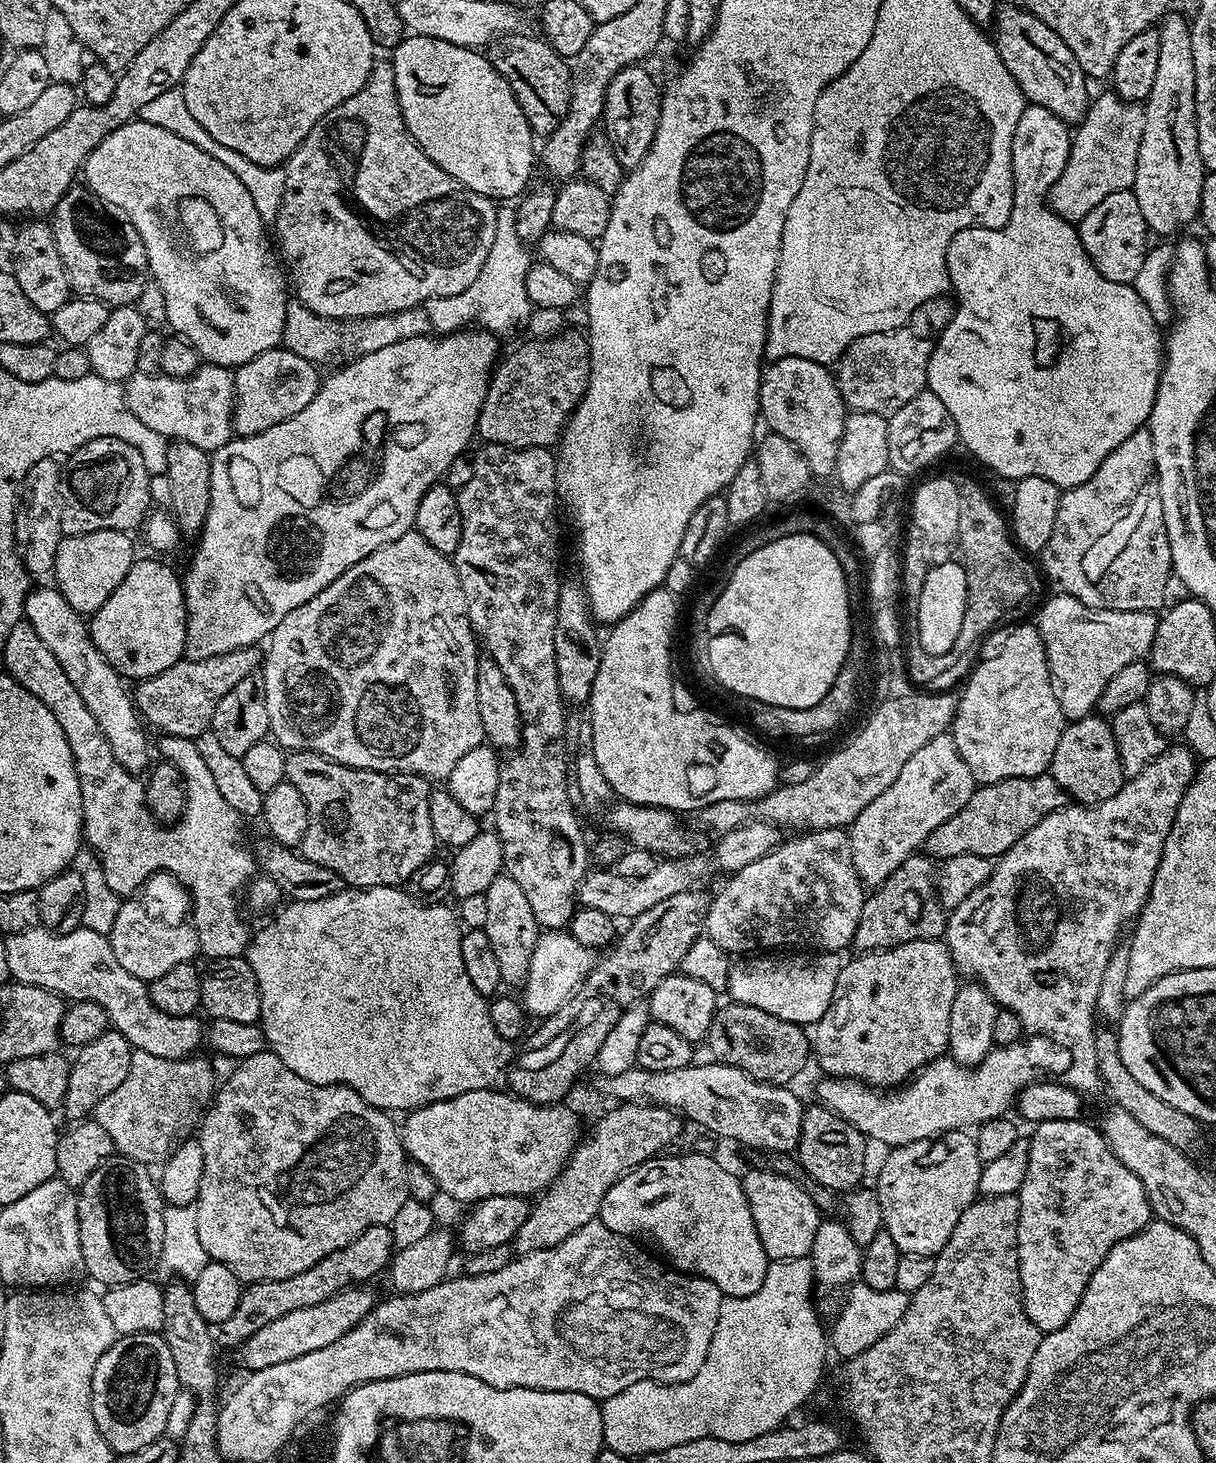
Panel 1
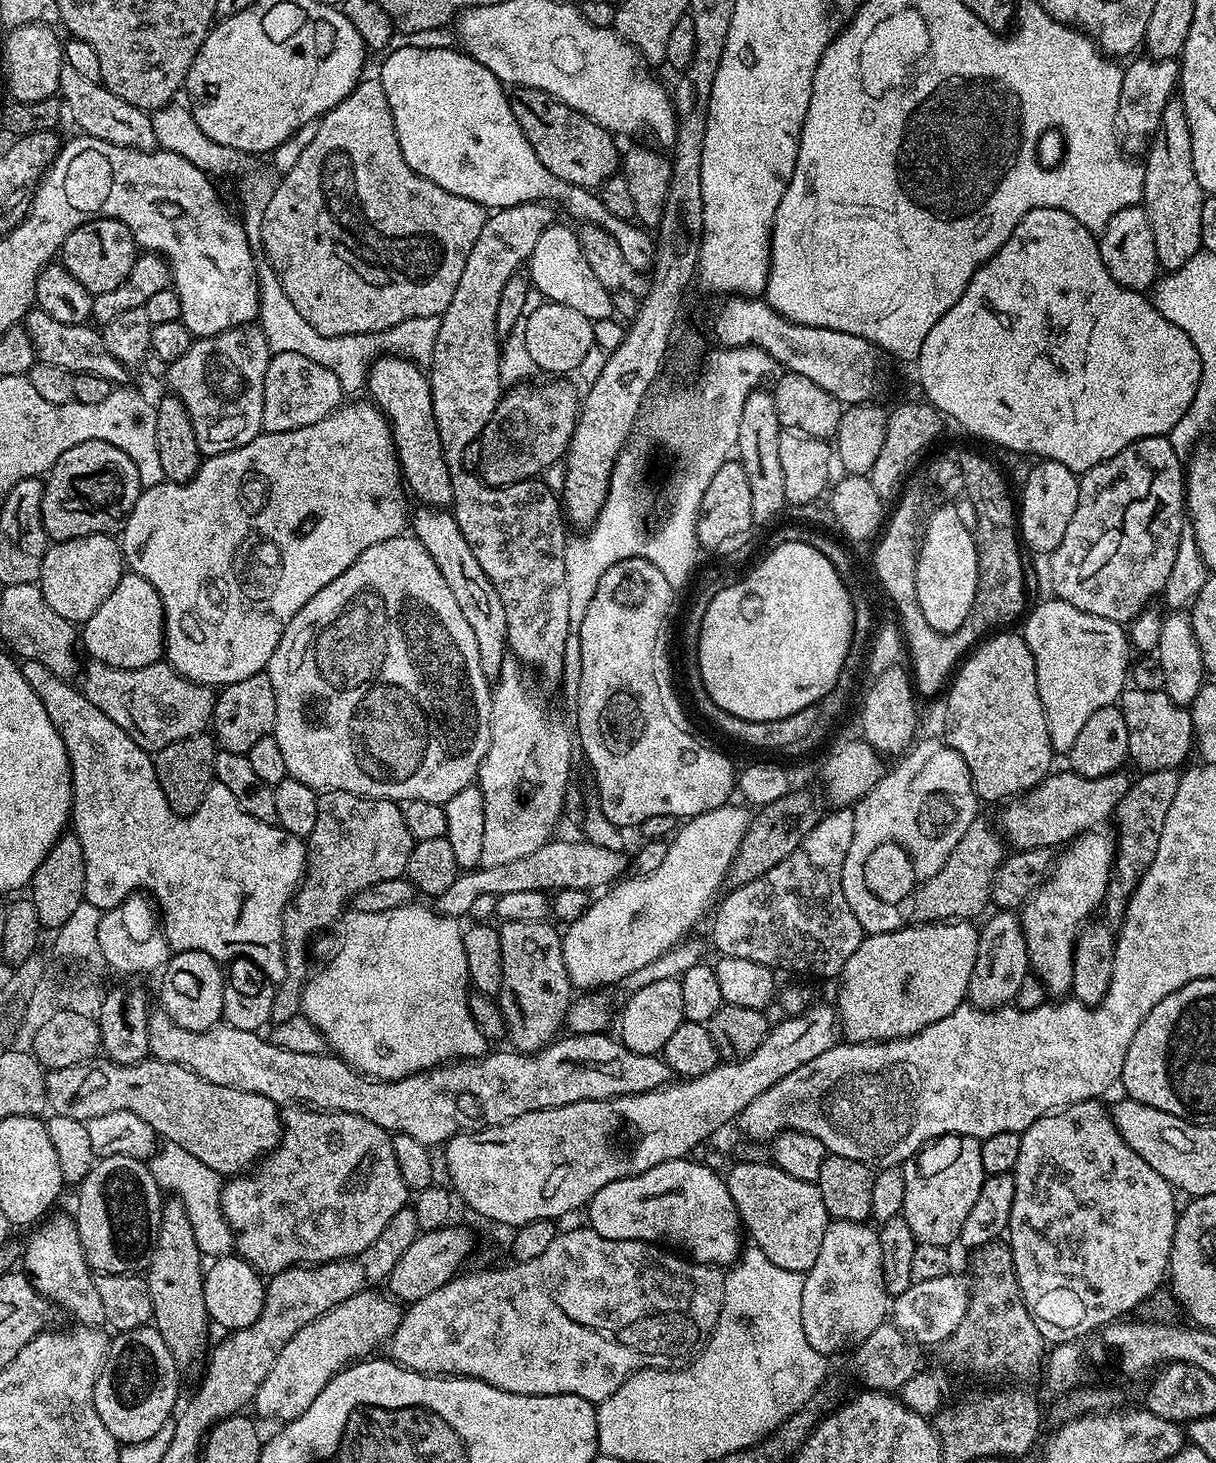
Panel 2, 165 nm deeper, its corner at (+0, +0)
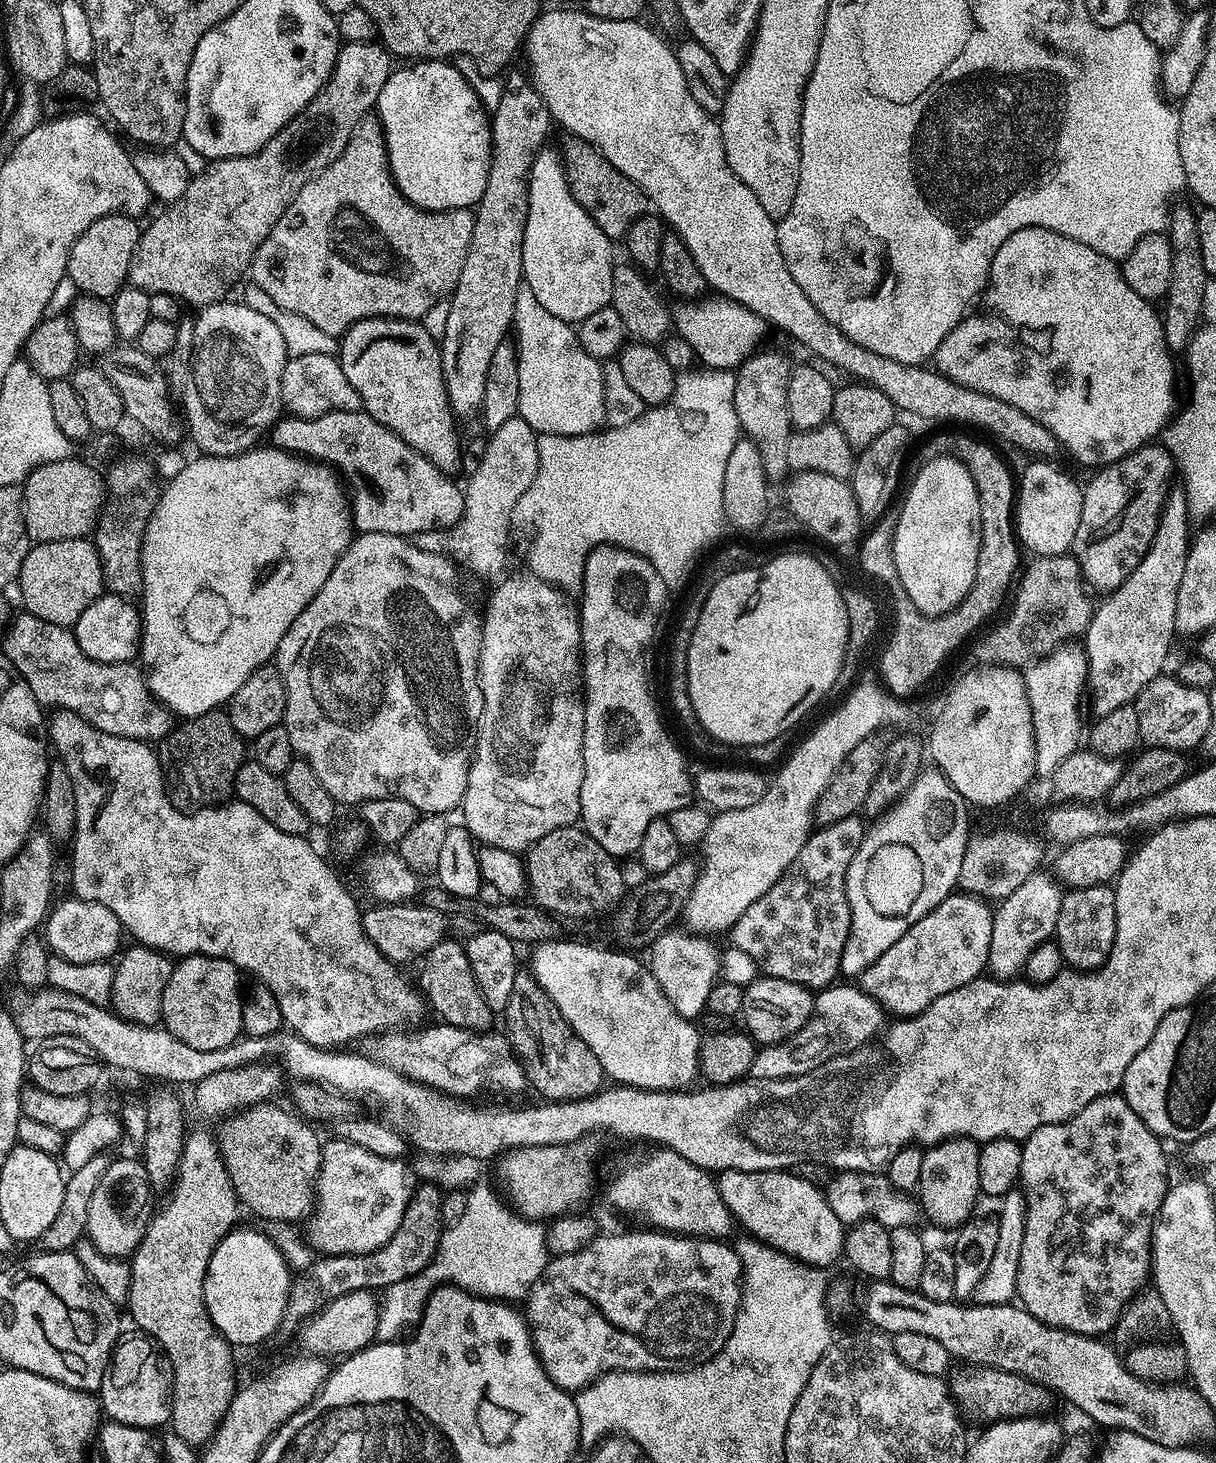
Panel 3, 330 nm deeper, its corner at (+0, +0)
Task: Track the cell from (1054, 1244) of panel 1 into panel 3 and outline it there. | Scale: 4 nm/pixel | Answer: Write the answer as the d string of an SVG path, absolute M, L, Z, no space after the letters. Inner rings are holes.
M1109 1094L1094 1098L1078 1114L1074 1114L1068 1120L1057 1124L1044 1124L1038 1130L1029 1134L1022 1144L1022 1170L1020 1171L1019 1187L1024 1194L1024 1225L1026 1234L1022 1234L1022 1258L1018 1262L1018 1282L1016 1283L1016 1296L1019 1303L1034 1318L1038 1318L1043 1324L1049 1324L1052 1328L1061 1328L1067 1332L1077 1332L1083 1336L1099 1337L1100 1332L1108 1332L1117 1323L1121 1323L1125 1308L1136 1299L1138 1293L1149 1283L1152 1271L1152 1230L1160 1214L1160 1207L1164 1201L1164 1195L1168 1193L1170 1179L1164 1171L1168 1168L1168 1160L1164 1157L1165 1145L1161 1137L1156 1136L1130 1110L1123 1095Z

